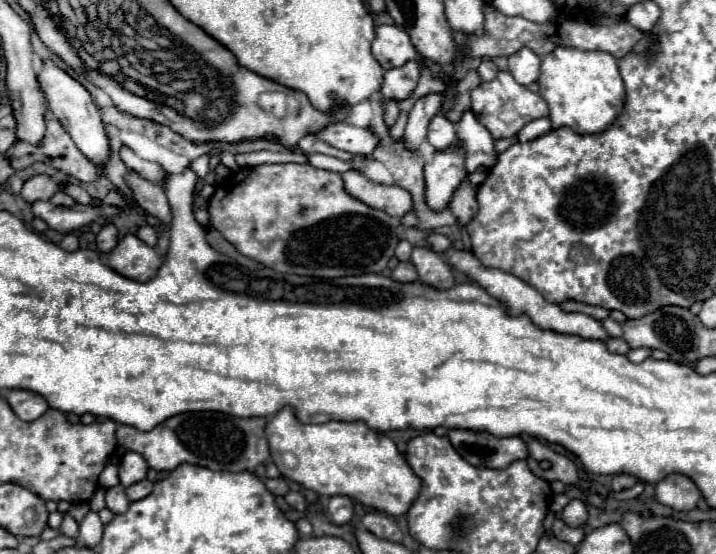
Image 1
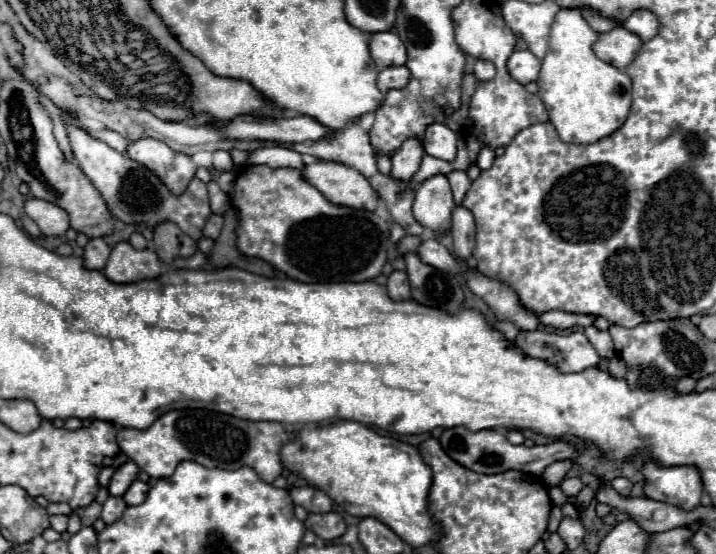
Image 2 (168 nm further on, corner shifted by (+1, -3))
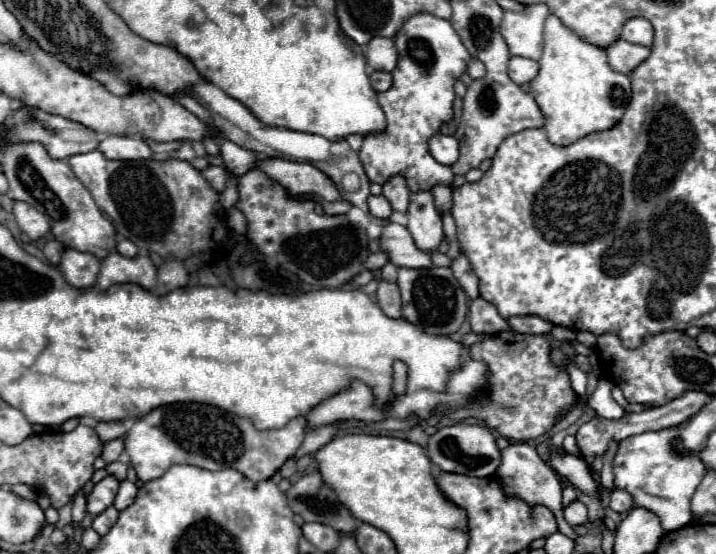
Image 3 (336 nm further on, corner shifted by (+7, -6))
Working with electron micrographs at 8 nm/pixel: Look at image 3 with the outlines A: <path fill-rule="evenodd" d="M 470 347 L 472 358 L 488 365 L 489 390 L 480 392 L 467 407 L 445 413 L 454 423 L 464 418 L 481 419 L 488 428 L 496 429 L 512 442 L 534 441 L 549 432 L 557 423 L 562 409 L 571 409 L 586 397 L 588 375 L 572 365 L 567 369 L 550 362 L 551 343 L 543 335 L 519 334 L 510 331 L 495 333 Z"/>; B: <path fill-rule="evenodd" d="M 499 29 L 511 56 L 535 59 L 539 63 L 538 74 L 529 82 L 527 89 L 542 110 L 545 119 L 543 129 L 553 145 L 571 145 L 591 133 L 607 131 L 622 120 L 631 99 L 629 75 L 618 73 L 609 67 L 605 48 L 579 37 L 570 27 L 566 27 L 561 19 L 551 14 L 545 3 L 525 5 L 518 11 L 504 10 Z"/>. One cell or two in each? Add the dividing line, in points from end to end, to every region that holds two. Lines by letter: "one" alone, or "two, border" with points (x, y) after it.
A: two, border (566, 369), (571, 388), (578, 400)
B: two, border (551, 14), (545, 19), (543, 24), (542, 51), (538, 60)

